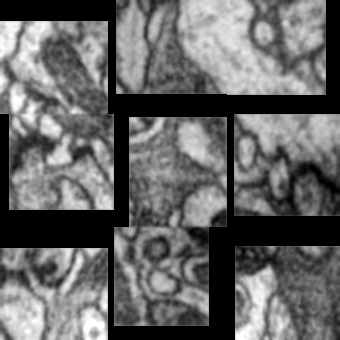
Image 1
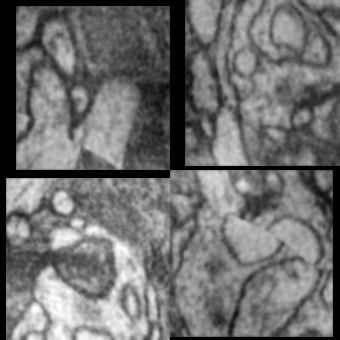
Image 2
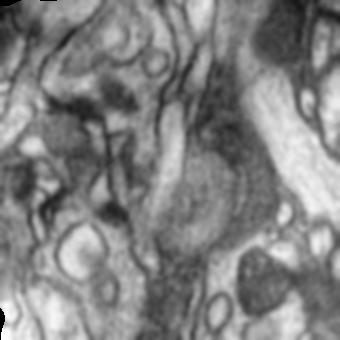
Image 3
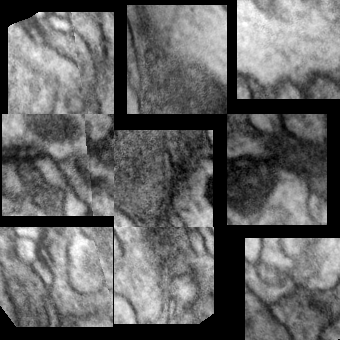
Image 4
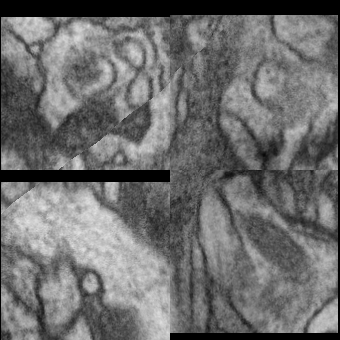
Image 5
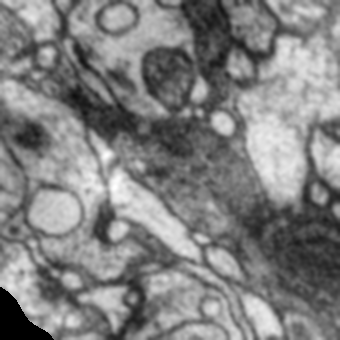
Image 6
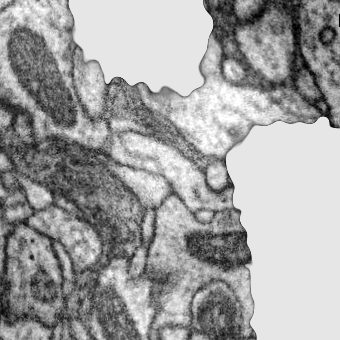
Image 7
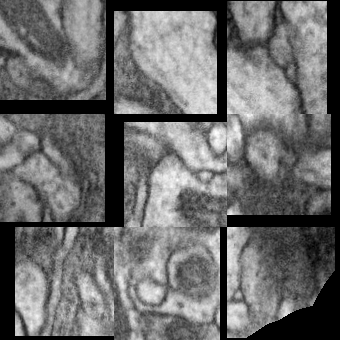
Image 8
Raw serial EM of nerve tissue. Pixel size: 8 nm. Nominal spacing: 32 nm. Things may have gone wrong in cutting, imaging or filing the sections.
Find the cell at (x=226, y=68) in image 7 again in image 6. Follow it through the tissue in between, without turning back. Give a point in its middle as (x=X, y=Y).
(x=319, y=195)

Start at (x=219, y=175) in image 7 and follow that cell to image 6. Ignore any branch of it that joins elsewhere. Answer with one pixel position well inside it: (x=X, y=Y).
(x=223, y=123)

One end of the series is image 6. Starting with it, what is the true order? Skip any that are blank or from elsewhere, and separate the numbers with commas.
6, 2, 3, 4, 5, 1, 8, 7

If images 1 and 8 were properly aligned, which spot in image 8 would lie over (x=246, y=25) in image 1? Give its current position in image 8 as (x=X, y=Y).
(x=210, y=36)

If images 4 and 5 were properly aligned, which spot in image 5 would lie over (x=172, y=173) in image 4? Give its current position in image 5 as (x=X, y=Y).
(x=165, y=159)

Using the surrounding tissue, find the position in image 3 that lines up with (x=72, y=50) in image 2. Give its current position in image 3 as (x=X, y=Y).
(x=313, y=52)

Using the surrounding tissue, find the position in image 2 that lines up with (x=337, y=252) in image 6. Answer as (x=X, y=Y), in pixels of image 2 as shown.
(x=93, y=36)

